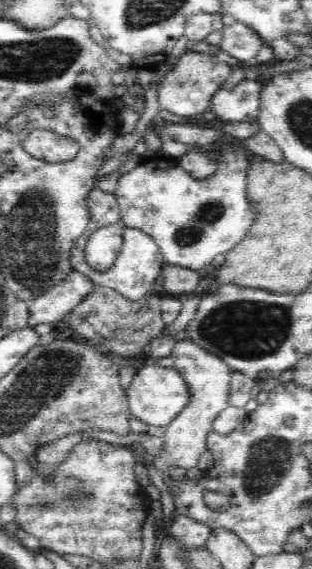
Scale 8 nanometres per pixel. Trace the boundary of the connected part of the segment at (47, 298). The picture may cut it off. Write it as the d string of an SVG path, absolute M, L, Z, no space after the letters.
M72 271L66 279L30 301L28 326L34 328L39 323L63 325L73 308L95 290L95 285L86 275Z

